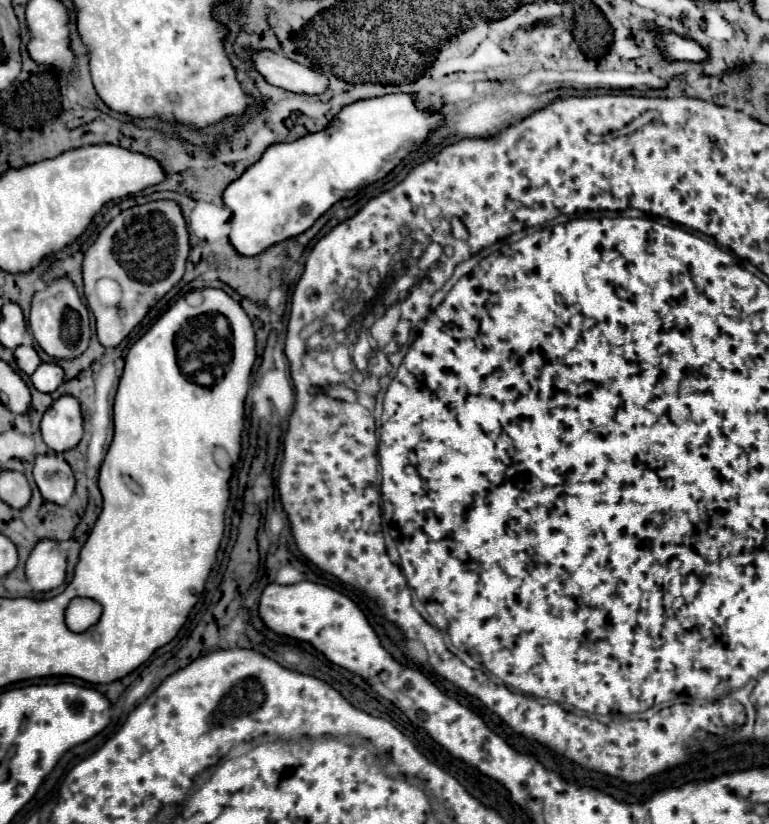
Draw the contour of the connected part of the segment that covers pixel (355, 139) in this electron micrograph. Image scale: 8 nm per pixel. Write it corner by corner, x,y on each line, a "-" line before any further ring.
390,93
374,99
364,99
356,101
348,107
344,107
334,121
312,135
304,135
302,139
294,143
276,143
266,149
262,159
248,167
242,177
232,181
224,195
222,201
226,207
232,211
232,231
228,235
230,245
236,249
236,253
254,257
264,253
268,247
282,243
290,237
296,237
310,229
314,221
324,215
336,201
344,199
338,197
338,191
350,199
358,191
362,191
366,185
380,181
386,177
408,153
420,149
424,141
440,127
444,125
444,115
442,115
444,99
436,97
428,109
420,109
416,103
414,93

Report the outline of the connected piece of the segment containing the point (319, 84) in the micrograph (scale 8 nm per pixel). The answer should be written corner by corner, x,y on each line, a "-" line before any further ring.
260,51
254,57
254,65
268,83
294,93
320,95
328,89
328,77
322,71
296,63
274,51

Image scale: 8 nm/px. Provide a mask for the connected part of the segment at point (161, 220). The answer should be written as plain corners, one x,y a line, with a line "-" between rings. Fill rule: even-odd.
152,201
138,205
128,213
120,213
98,235
92,247
84,255
84,295
90,311
96,317
96,335
100,345
114,349
184,275
186,259
190,253
186,221
178,203
-
124,227
128,235
128,253
124,255
-
100,279
114,279
122,287
122,299
118,305
104,305
96,295
96,283

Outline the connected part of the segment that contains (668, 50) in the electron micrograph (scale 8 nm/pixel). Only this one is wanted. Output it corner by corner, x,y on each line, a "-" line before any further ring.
650,29
650,33
654,35
654,41
656,41
656,47
660,51
660,55
666,59
666,61
692,61
692,63
702,63
708,59
708,51
696,43
694,39
690,37
682,37
682,35
676,35
668,29

